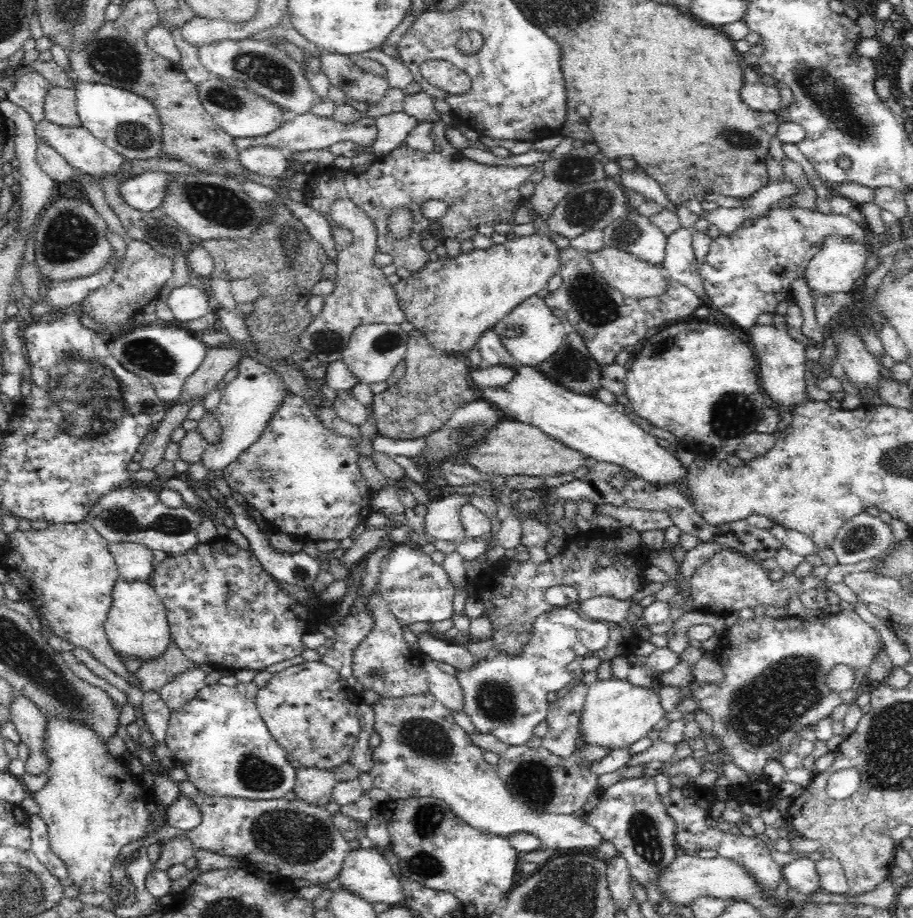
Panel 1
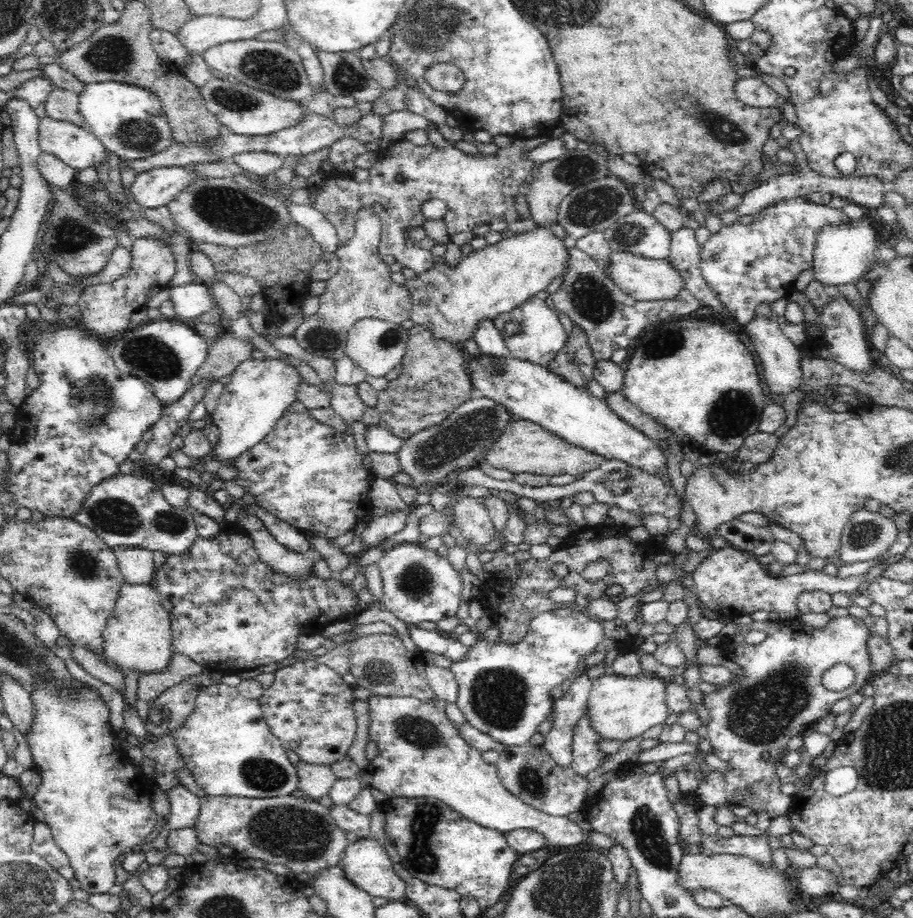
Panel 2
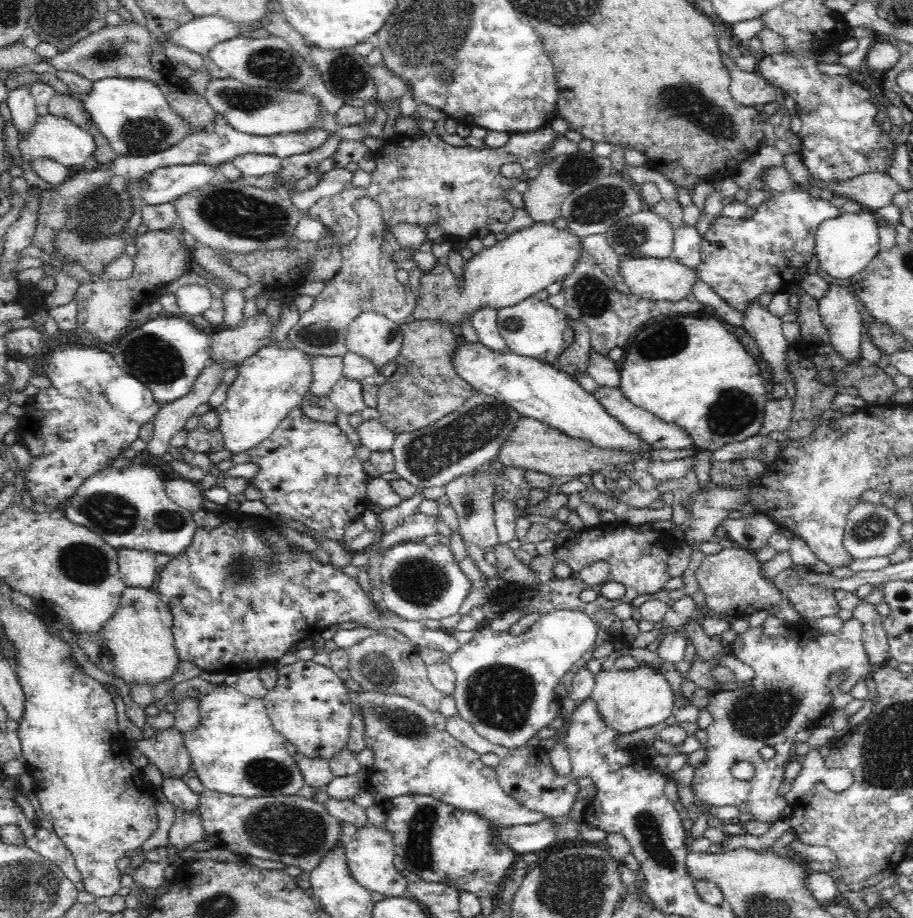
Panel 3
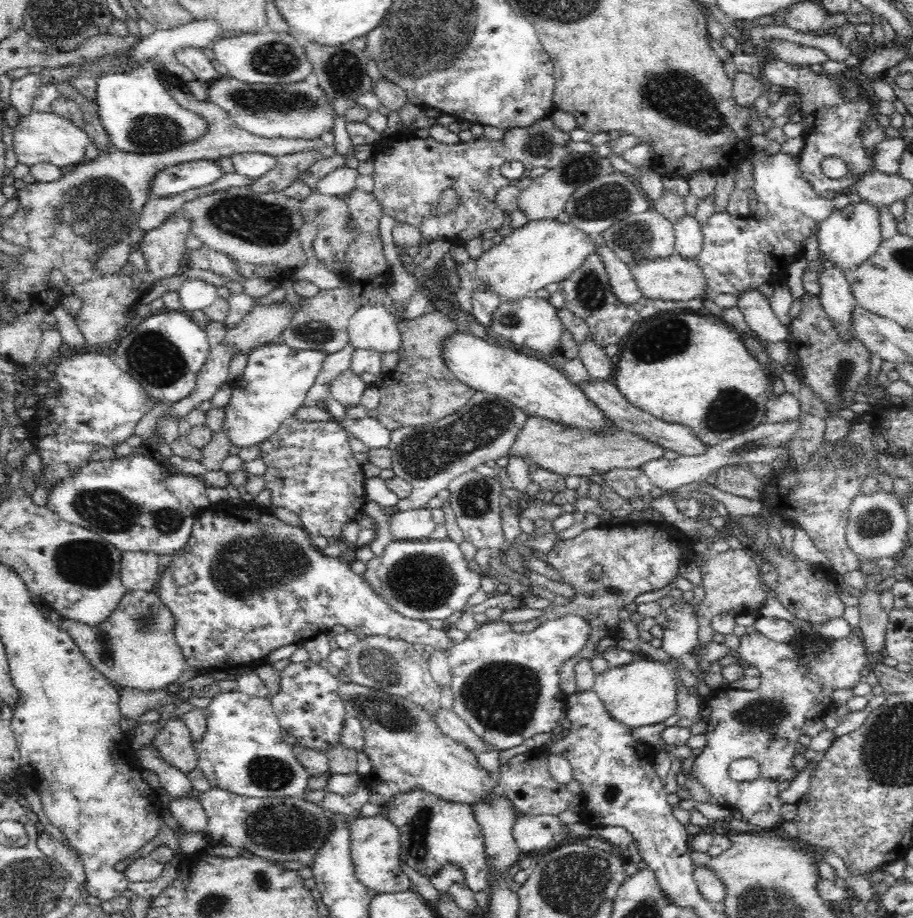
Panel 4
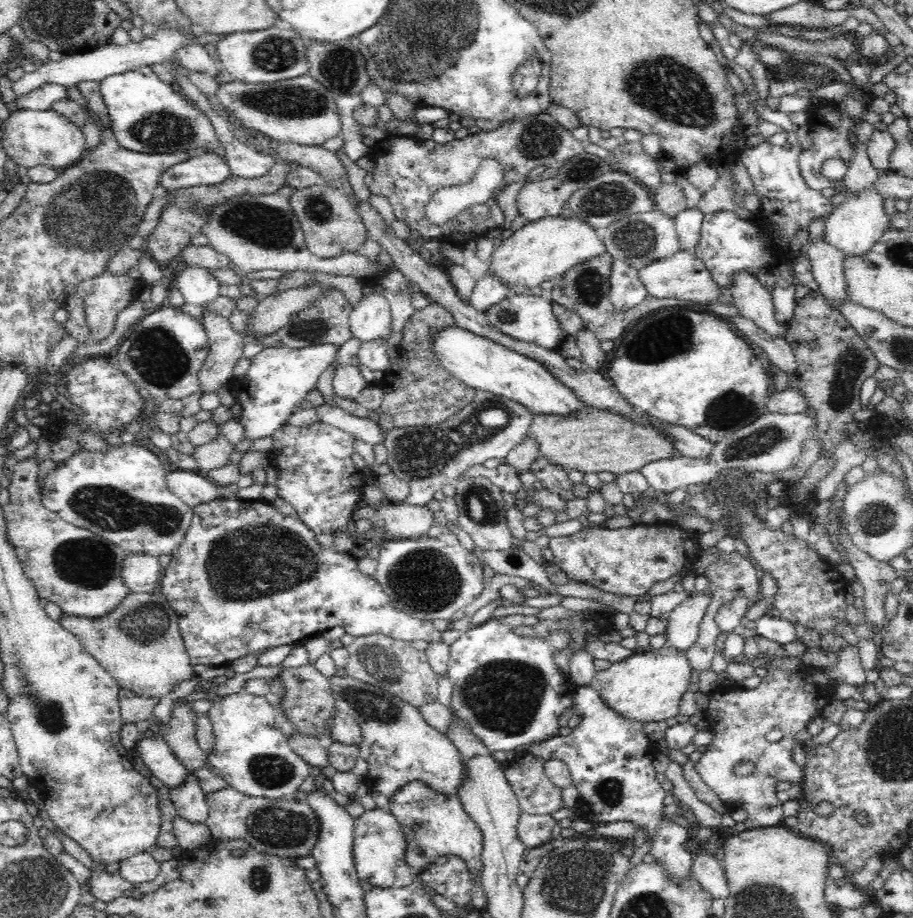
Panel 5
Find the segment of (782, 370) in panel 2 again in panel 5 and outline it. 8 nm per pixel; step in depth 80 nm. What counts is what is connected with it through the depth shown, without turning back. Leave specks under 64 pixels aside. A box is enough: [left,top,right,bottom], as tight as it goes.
[728,272,785,337]

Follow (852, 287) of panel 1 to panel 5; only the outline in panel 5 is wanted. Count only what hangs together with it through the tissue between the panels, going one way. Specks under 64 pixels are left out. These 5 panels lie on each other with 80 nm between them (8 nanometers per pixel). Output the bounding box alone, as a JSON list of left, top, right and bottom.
[823,188,889,259]

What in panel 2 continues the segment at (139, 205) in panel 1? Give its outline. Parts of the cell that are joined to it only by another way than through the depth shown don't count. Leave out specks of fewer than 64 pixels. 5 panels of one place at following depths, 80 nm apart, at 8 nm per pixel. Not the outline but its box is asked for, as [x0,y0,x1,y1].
[130,167,200,210]

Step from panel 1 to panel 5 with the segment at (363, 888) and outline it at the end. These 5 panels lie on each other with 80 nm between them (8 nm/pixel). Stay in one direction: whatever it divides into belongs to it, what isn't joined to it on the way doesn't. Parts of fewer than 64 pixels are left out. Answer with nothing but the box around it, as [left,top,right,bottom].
[353,807,415,889]

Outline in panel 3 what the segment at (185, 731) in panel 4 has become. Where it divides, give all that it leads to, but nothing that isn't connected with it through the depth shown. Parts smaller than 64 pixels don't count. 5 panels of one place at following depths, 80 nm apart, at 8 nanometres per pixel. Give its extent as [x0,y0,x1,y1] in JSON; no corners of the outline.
[136,727,191,778]

